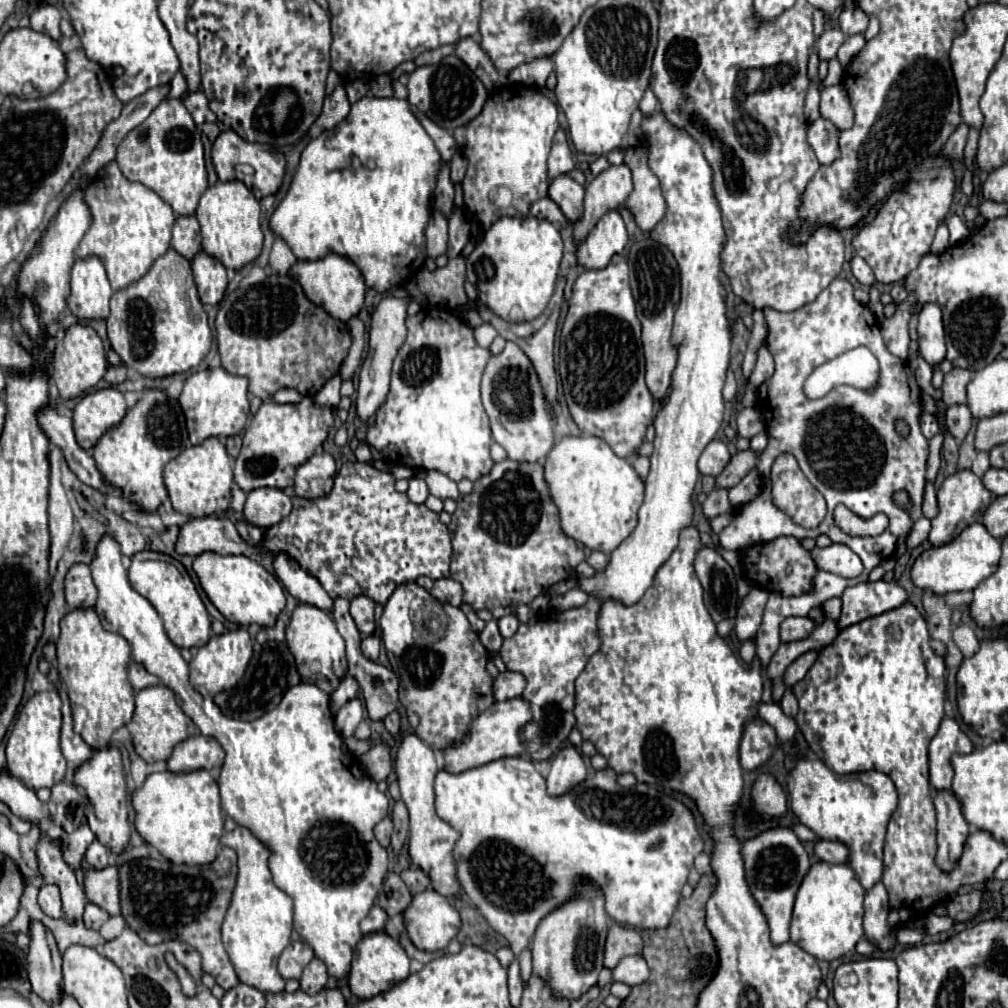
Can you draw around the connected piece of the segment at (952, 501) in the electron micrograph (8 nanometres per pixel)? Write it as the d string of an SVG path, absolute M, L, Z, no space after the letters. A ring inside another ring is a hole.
M958 470L956 474L948 476L942 482L940 490L938 490L938 506L940 506L940 512L932 520L932 530L930 530L930 536L928 536L928 540L932 542L932 546L946 544L956 534L960 534L960 530L964 530L966 526L970 526L974 522L980 522L982 512L988 508L990 502L992 502L990 490L986 490L986 486L982 484L982 480L974 472L970 472L970 470Z

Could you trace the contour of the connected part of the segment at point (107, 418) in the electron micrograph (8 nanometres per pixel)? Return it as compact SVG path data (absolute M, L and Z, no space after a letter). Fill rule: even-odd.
M112 386L86 394L74 406L72 416L78 444L84 450L92 448L108 428L120 424L120 420L126 416L126 410L128 406L124 394Z

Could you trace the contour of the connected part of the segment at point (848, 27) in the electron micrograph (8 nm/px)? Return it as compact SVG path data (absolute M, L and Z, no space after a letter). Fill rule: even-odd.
M844 8L840 18L838 18L838 26L840 30L846 34L846 36L852 36L852 34L862 34L868 26L868 14L862 10L862 8Z

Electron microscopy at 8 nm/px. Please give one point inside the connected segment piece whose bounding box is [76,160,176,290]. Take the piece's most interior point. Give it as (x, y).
(131, 225)

